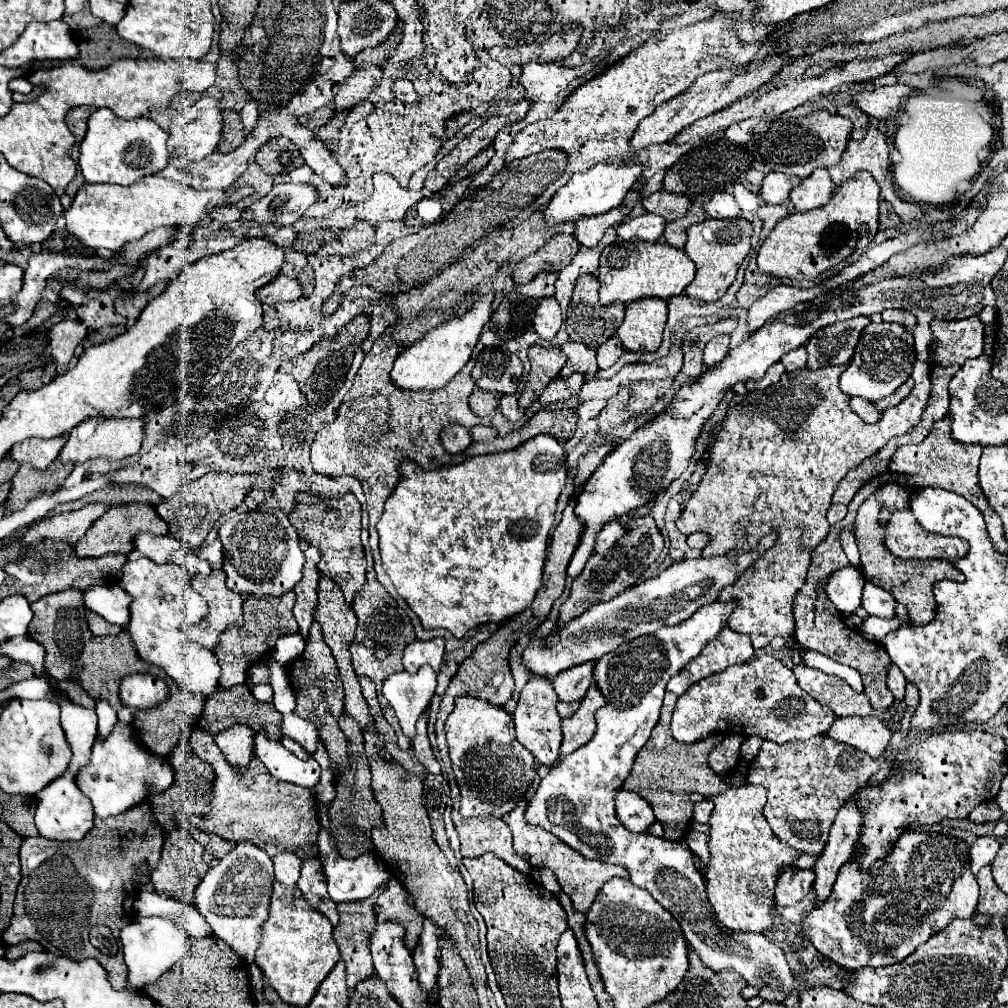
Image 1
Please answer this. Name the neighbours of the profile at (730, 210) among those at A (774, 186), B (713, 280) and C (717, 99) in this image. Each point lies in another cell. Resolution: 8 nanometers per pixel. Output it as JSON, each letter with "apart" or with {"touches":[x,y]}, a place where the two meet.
{"A":"apart","B":{"touches":[723,217]},"C":"apart"}

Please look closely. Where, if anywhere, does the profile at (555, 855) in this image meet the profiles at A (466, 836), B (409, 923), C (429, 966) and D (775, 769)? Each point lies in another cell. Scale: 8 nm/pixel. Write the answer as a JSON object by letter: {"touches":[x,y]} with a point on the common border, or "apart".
{"A":{"touches":[512,843]},"B":"apart","C":"apart","D":"apart"}

